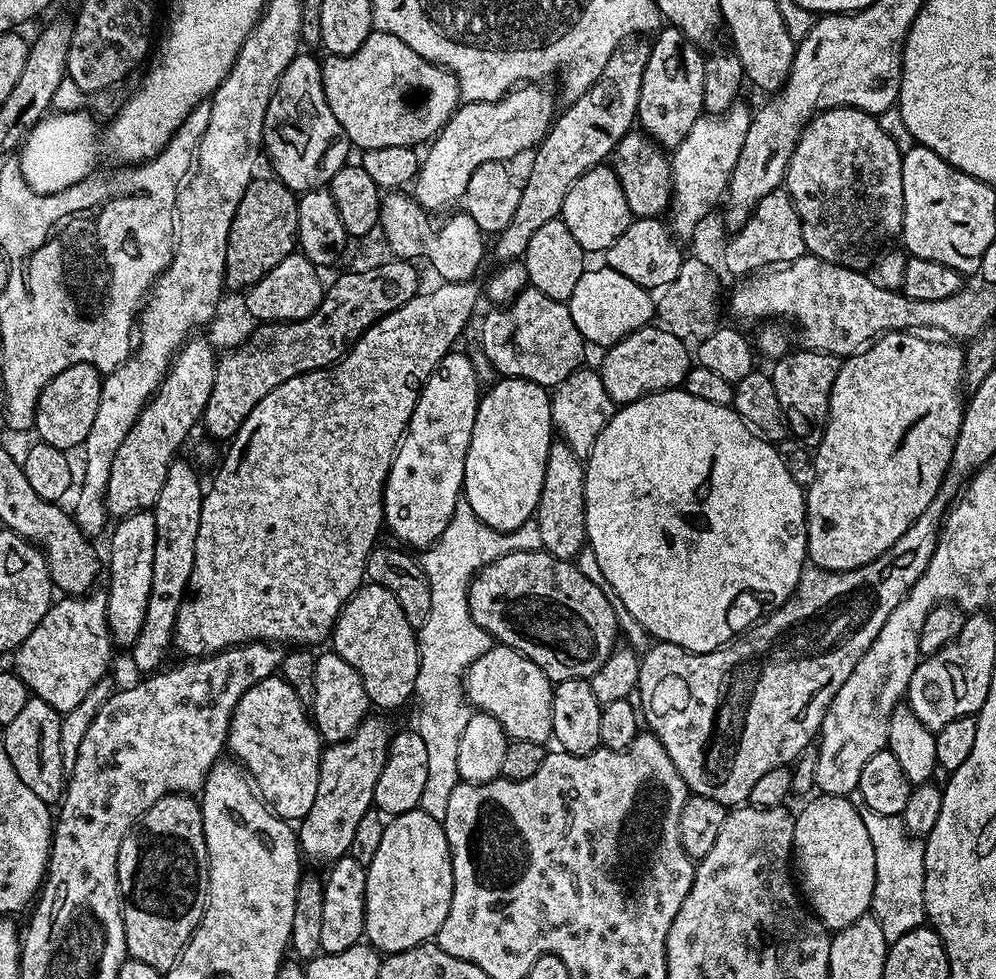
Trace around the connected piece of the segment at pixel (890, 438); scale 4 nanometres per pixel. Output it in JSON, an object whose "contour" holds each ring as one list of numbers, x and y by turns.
{"contour":[[912,330,902,332,885,332,883,336,871,341,863,350,853,352,841,363,838,374,834,378,834,386,828,403,828,418,823,433,815,445,816,465,812,468,812,481,806,484,806,527,808,529,808,560,811,567,830,570,831,572,845,572,854,570,858,566,866,566,874,562,930,506,930,502,938,494,940,483,948,473,948,467,952,461,954,442,958,438,960,423,964,417,964,404,962,396,962,381,964,379,964,348,956,342,944,342,939,344,936,340,923,340,923,335]]}

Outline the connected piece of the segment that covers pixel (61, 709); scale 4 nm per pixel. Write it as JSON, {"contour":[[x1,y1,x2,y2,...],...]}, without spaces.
{"contour":[[93,590,75,598,60,598,53,603,51,610,34,626,34,634,26,638,14,653,16,665,14,671,22,678,22,682,35,699,46,702,57,712,63,714,74,710,92,687,109,675,108,663,112,660,114,645,108,629,108,594,104,590]]}

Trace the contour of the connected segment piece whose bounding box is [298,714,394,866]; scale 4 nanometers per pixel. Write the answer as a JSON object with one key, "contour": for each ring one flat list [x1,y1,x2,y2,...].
{"contour":[[369,714,348,740,328,744,321,751,318,794,314,794,310,814,306,814,298,824,298,847,307,859,309,856,328,866,339,856,349,855,358,821,373,807,374,786,378,786,378,774,382,774,382,766,386,766,393,735,394,728,386,721]]}

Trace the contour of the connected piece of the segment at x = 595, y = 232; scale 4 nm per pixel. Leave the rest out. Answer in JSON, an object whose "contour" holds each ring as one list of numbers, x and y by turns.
{"contour":[[597,166,586,170,574,186,570,186,570,194,566,194,566,202,562,202,559,219,563,220,566,230,574,234,574,242,582,246,585,254,602,254,626,230,633,219,630,206,626,202,626,194,622,190,616,171,611,166]]}

